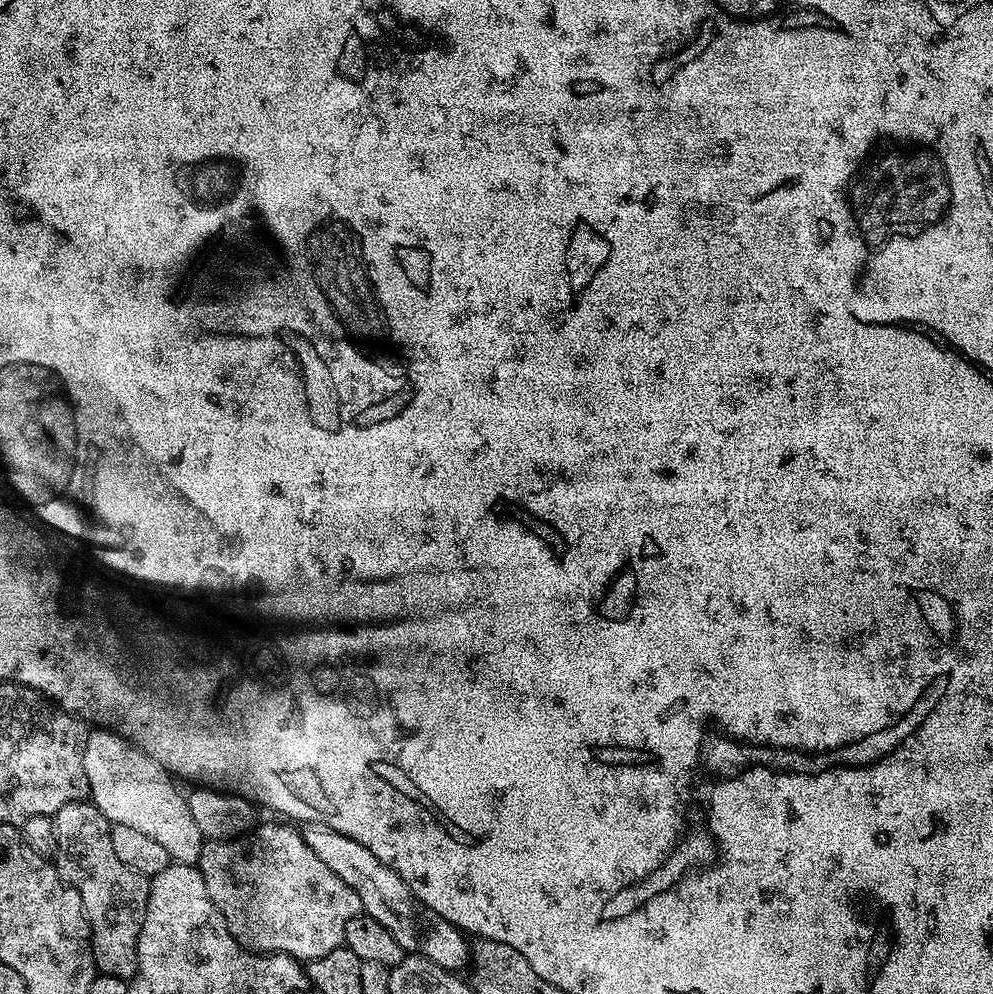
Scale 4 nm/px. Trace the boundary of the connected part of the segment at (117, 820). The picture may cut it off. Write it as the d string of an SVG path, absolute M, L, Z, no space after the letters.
M99 726L93 727L86 738L84 765L88 779L88 795L92 803L98 806L98 810L106 814L108 820L113 824L130 826L133 830L139 830L149 838L156 839L177 864L199 865L202 846L206 841L190 815L188 797L183 791L180 793L176 789L177 781L172 773L167 772L161 764L154 762L154 758L150 758L117 732L109 732L108 729Z

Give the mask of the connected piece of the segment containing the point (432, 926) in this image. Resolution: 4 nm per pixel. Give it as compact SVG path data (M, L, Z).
M304 822L298 828L301 838L346 882L346 886L353 888L360 899L360 907L363 915L374 918L374 922L382 922L390 934L398 942L398 946L404 948L405 953L421 956L438 966L442 966L447 972L456 972L460 968L469 967L470 964L470 940L460 929L455 928L446 918L434 914L432 908L428 908L416 897L415 893L394 874L390 866L386 866L382 860L374 858L366 846L354 842L354 838L346 838L338 834L338 830L330 830L330 826L318 822Z

